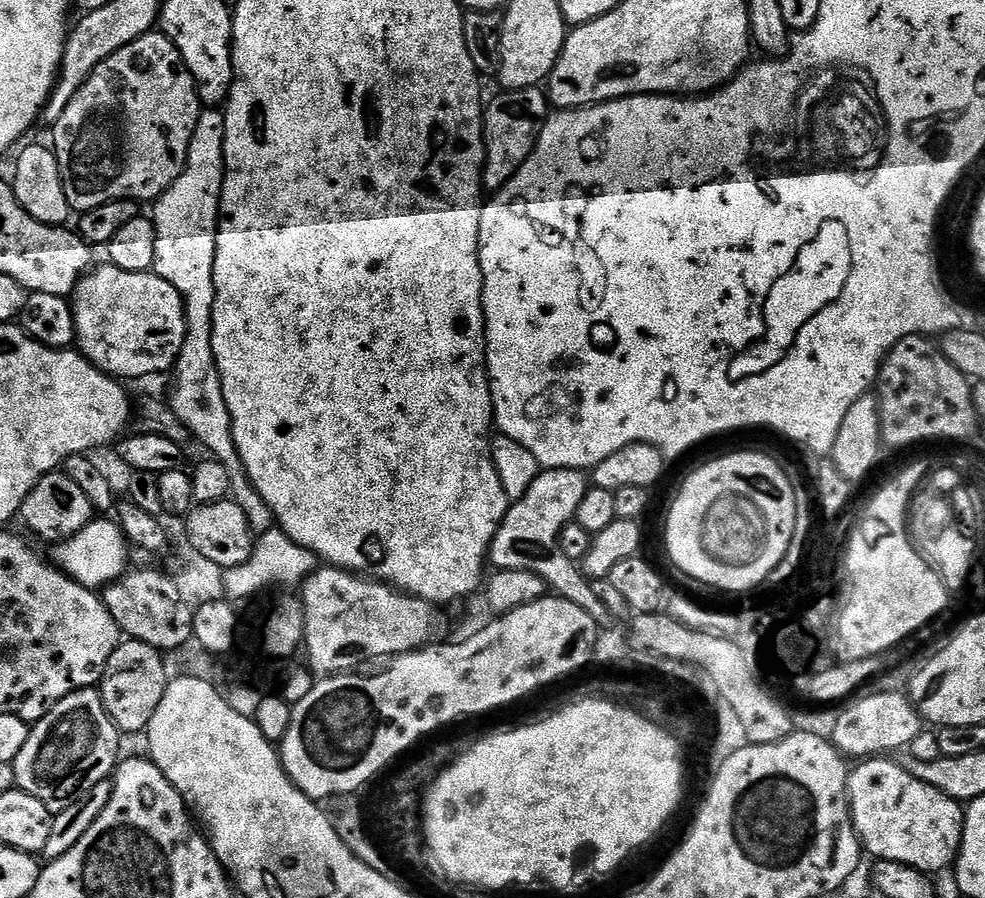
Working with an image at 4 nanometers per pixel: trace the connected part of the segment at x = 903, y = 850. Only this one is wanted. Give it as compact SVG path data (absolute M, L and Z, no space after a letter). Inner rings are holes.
M868 758L848 774L848 804L865 853L876 860L893 860L922 872L951 869L964 837L965 809L942 790L926 786L892 758Z

